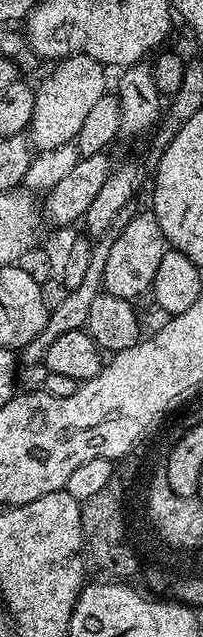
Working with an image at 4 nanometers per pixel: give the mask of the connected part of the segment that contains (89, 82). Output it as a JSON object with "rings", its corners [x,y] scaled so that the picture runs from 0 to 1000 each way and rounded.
{"rings":[[[365,85],[335,91],[296,91],[271,104],[212,122],[212,130],[172,135],[172,162],[163,163],[163,182],[143,199],[143,221],[177,237],[256,235],[286,229],[340,229],[369,221],[369,215],[399,207],[399,195],[419,195],[419,182],[498,157],[507,148],[532,146],[532,111],[458,88]]]}

